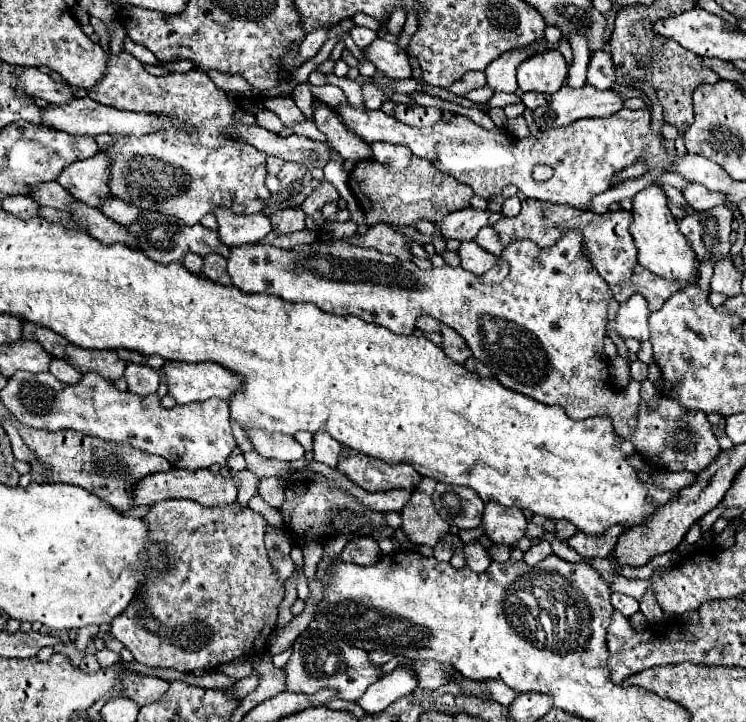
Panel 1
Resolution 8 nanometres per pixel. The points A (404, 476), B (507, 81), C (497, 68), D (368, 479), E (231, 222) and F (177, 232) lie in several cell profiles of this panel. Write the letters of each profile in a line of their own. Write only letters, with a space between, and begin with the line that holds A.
A D
B C
E
F

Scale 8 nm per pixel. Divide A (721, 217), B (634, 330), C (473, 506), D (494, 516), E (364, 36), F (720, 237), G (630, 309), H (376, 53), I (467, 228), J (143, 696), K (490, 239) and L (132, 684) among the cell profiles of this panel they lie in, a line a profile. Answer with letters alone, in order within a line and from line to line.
A F
B G
C
D
E
H
I
J L
K

